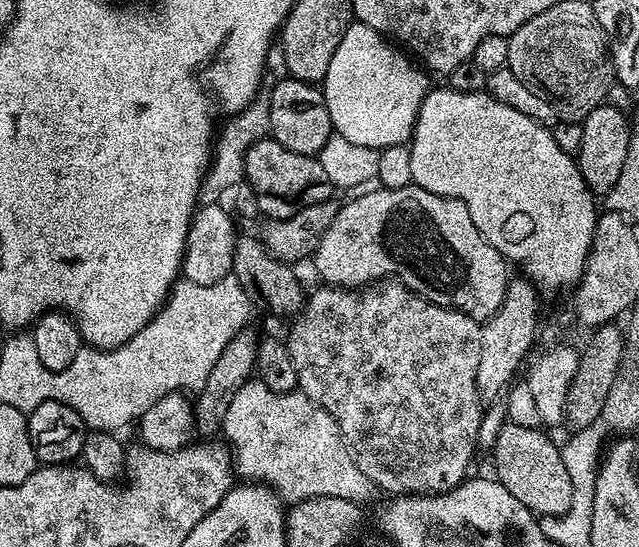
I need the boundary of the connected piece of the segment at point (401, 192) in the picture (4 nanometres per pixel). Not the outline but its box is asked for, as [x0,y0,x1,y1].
[311,185,511,321]

